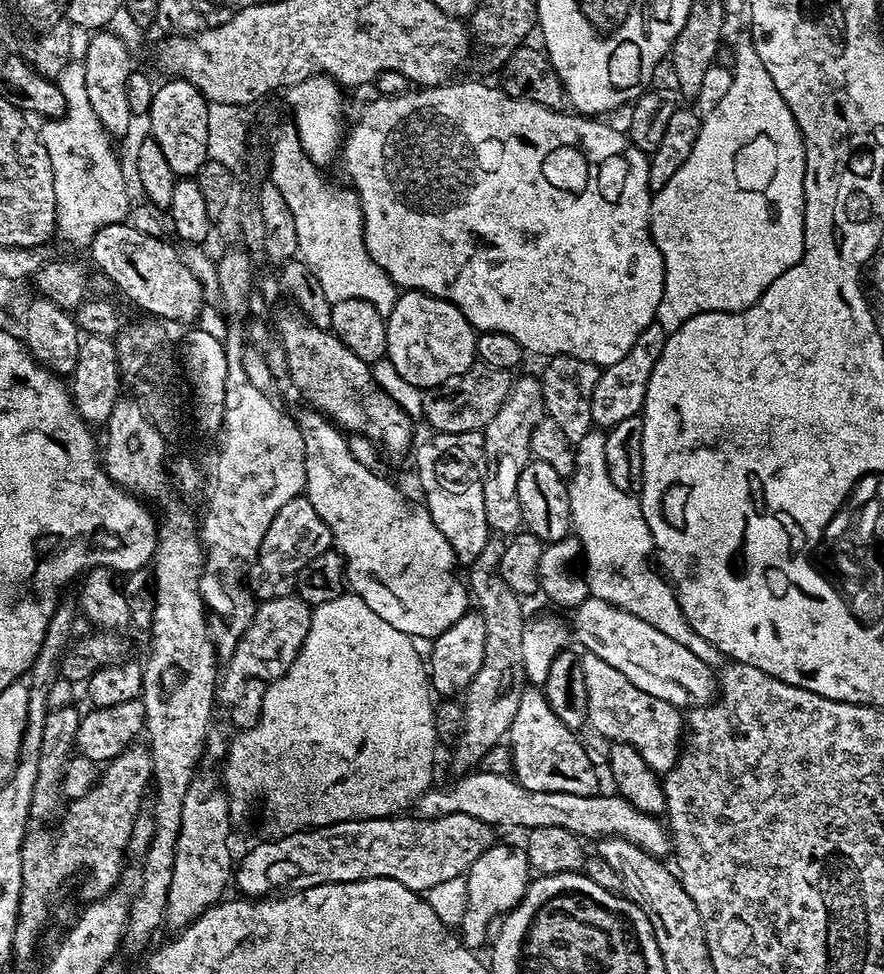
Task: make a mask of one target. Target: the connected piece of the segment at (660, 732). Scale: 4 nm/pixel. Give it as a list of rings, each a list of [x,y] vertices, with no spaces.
[[[595,654],[585,655],[583,666],[588,695],[587,723],[593,724],[597,734],[605,736],[608,742],[634,746],[654,771],[667,774],[675,766],[686,736],[686,720],[681,709],[638,690],[626,674],[614,670],[614,666],[602,662]]]

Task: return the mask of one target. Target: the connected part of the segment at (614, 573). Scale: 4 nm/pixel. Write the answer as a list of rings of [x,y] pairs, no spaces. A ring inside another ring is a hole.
[[[603,431],[588,432],[586,438],[575,445],[576,469],[568,480],[572,527],[584,547],[582,559],[589,593],[634,614],[636,618],[642,618],[642,622],[650,622],[650,626],[662,630],[662,634],[698,654],[698,658],[712,669],[719,669],[726,657],[713,644],[706,642],[694,626],[690,626],[672,585],[654,567],[650,559],[654,552],[650,526],[646,526],[639,499],[633,493],[614,486],[611,481],[613,472],[608,468],[606,444]]]

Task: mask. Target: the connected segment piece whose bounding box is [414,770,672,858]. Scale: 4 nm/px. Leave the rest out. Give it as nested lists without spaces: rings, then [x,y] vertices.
[[[473,770],[456,778],[445,788],[432,788],[416,800],[415,815],[429,820],[446,814],[470,814],[470,818],[482,818],[497,830],[521,828],[527,830],[538,826],[562,826],[581,838],[596,836],[624,836],[634,846],[646,850],[650,855],[664,858],[672,852],[672,841],[665,821],[659,815],[638,810],[629,800],[619,794],[583,796],[526,790],[511,775]]]

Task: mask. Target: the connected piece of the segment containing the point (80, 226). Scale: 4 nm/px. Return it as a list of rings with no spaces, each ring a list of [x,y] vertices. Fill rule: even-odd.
[[[71,59],[58,77],[62,96],[66,98],[64,114],[48,118],[39,125],[40,141],[50,154],[54,170],[56,226],[59,235],[72,244],[87,245],[102,226],[122,224],[129,219],[128,180],[124,168],[112,149],[113,141],[104,131],[90,98],[86,95],[86,70],[79,60]]]

